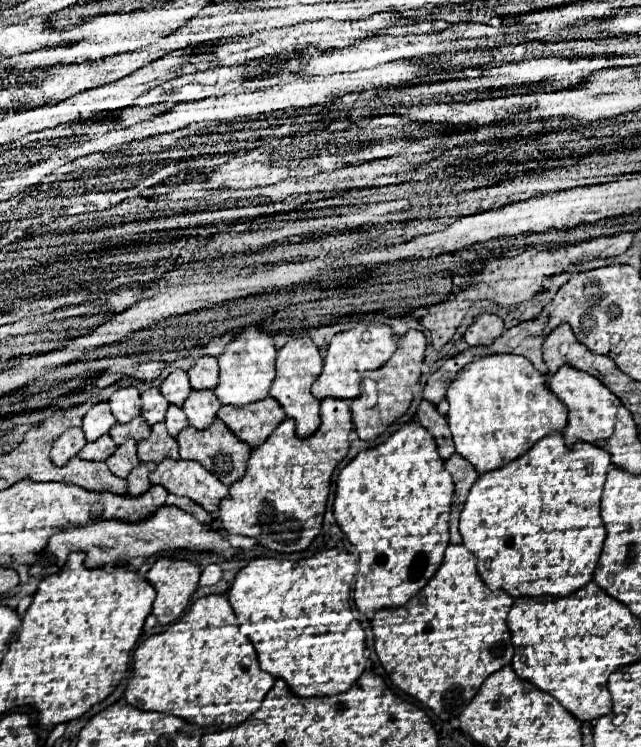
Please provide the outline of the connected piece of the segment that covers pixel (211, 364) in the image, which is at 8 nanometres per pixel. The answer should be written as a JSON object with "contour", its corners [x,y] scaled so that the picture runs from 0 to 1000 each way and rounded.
{"contour":[[[312,477],[293,495],[300,519],[337,519],[340,514],[340,485],[334,477]]]}

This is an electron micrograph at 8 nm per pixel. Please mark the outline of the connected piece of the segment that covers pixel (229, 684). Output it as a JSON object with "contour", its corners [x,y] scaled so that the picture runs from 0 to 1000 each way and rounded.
{"contour":[[[328,795],[309,801],[278,835],[250,849],[237,849],[215,862],[209,870],[209,900],[193,934],[200,942],[218,950],[262,953],[318,975],[356,975],[362,969],[381,967],[393,953],[399,953],[406,948],[402,942],[424,918],[427,908],[402,892],[396,865],[381,851],[381,841],[371,835],[353,795]]]}

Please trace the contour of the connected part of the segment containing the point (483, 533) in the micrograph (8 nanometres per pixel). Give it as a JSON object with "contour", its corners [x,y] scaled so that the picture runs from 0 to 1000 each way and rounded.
{"contour":[[[861,578],[861,581],[849,584],[849,586],[842,586],[842,592],[836,592],[821,608],[799,616],[796,621],[789,621],[783,627],[774,627],[768,632],[749,635],[743,648],[730,659],[730,669],[727,669],[724,683],[718,688],[718,715],[721,715],[724,731],[746,747],[746,766],[749,766],[752,776],[758,779],[758,784],[764,790],[780,790],[783,787],[796,798],[842,798],[842,795],[886,798],[895,790],[917,782],[924,776],[924,768],[927,768],[927,760],[930,760],[933,744],[939,739],[942,720],[945,720],[945,707],[942,707],[939,693],[936,693],[936,664],[939,664],[939,651],[942,651],[949,629],[952,629],[949,605],[942,605],[939,600],[930,600],[927,594],[917,594],[917,592],[899,592],[892,597],[883,597],[880,589],[877,589],[877,581]]]}

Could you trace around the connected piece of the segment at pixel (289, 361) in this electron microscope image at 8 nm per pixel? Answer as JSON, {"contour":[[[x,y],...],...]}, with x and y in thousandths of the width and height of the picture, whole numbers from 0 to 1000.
{"contour":[[[449,450],[446,461],[431,471],[431,506],[424,511],[421,530],[437,538],[449,560],[462,562],[462,581],[471,586],[480,586],[499,570],[499,538],[484,525],[484,517],[499,498],[502,498],[499,469],[477,450],[471,452]]]}

